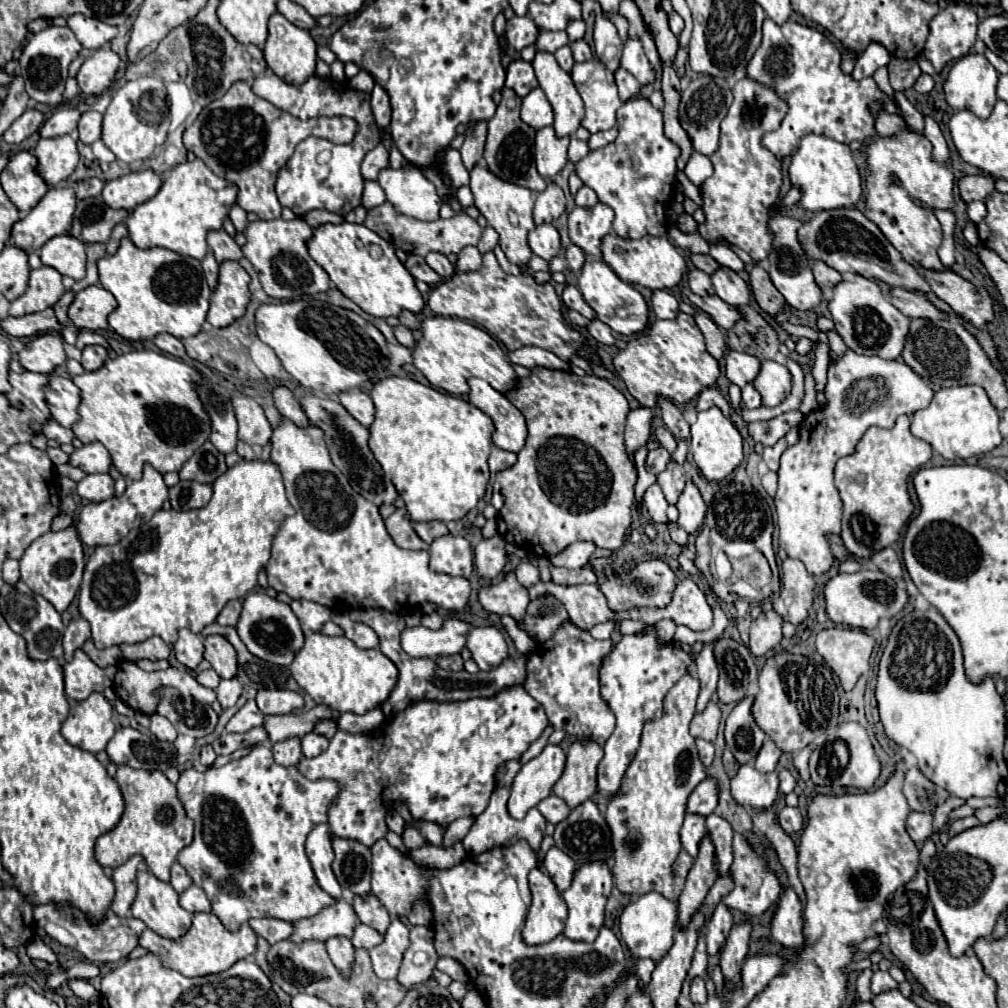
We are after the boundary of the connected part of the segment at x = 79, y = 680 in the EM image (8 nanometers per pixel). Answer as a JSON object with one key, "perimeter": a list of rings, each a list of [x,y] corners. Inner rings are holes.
{"perimeter":[[[80,648],[78,652],[74,652],[74,658],[66,662],[62,668],[66,694],[74,700],[84,700],[92,692],[104,692],[108,686],[112,686],[116,672],[116,666],[108,668],[96,666]]]}

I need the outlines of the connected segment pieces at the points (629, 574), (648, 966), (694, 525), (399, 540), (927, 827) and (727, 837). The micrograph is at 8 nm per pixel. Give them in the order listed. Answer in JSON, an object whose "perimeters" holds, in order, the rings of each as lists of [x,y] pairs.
{"perimeters":[[[[646,560],[636,564],[632,570],[626,570],[622,574],[614,574],[612,580],[608,578],[604,584],[600,584],[602,592],[606,594],[608,606],[612,612],[624,612],[628,608],[634,606],[656,606],[656,608],[664,608],[670,598],[672,598],[672,590],[674,590],[674,572],[668,568],[666,562],[662,560]]],[[[642,958],[642,960],[638,960],[638,964],[634,966],[634,974],[638,976],[638,978],[642,978],[642,982],[650,982],[650,974],[652,974],[652,970],[656,968],[656,962],[654,960],[650,960],[650,958]]],[[[688,480],[684,492],[680,494],[676,508],[678,508],[678,520],[676,520],[678,526],[688,534],[696,534],[702,528],[706,504],[692,480]]],[[[396,508],[396,512],[384,520],[390,538],[400,548],[408,548],[408,550],[428,550],[428,544],[424,540],[420,540],[420,536],[414,532],[412,524],[404,518],[404,512],[406,512],[404,508]]],[[[910,812],[906,820],[906,832],[914,842],[924,842],[932,836],[932,814]]],[[[710,814],[706,818],[706,828],[710,830],[714,848],[716,848],[716,858],[718,858],[718,872],[720,876],[726,876],[726,872],[730,870],[732,864],[732,836],[734,830],[730,826],[730,822],[726,822],[724,818]]]]}

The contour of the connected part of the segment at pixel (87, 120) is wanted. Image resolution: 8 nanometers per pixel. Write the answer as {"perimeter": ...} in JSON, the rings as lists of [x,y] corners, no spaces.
{"perimeter":[[[84,112],[78,124],[78,134],[84,144],[94,144],[102,136],[102,114],[100,112]]]}

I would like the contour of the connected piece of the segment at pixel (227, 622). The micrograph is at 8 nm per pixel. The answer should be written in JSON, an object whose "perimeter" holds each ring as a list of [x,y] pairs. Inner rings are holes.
{"perimeter":[[[230,600],[230,602],[222,608],[222,612],[218,614],[216,622],[222,624],[222,626],[236,626],[238,616],[240,616],[240,610],[242,610],[240,600]]]}

